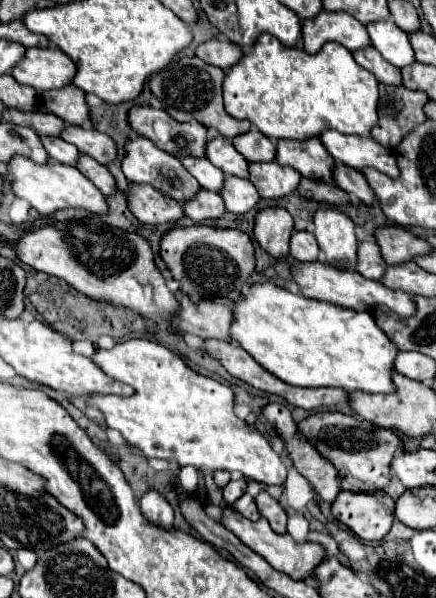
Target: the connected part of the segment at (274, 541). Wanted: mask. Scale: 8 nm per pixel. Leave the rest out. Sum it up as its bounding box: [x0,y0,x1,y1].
[221,509,327,581]

